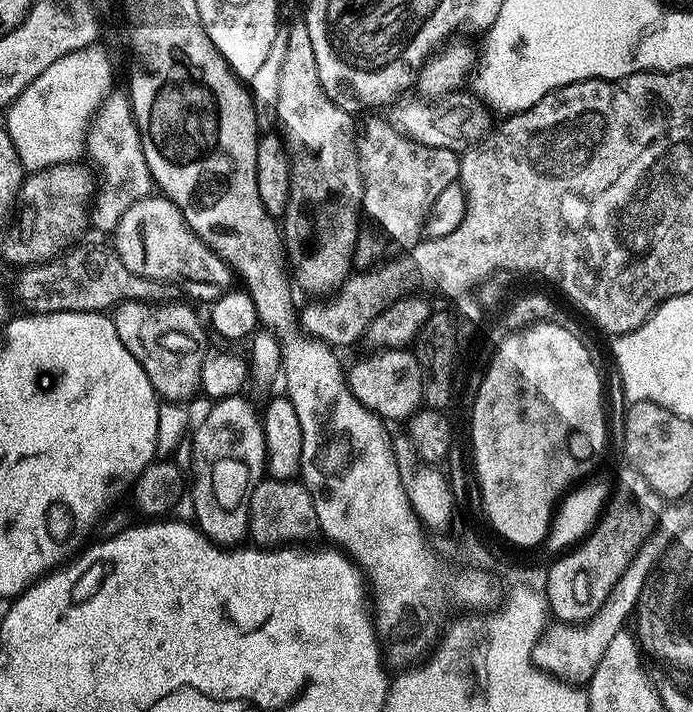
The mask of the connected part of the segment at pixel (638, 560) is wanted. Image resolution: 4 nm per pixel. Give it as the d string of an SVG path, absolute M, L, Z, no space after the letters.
M654 531L650 534L650 538L646 538L646 542L642 542L638 554L634 554L634 562L630 562L630 566L622 570L622 578L618 578L614 590L610 592L610 598L590 622L583 626L556 622L545 629L532 651L532 660L535 661L537 667L551 673L552 676L559 676L561 679L576 684L592 679L594 670L598 662L602 662L602 654L606 654L606 646L610 646L614 634L623 631L627 625L624 623L628 619L630 621L633 619L636 606L640 603L640 595L648 587L648 581L652 579L670 547L670 540L668 541L662 532Z

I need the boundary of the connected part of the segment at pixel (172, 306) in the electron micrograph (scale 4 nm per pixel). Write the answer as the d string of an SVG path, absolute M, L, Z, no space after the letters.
M126 300L117 304L111 313L118 338L122 338L122 346L126 346L126 350L130 350L134 358L138 358L157 397L168 402L184 402L192 391L195 393L199 389L202 362L209 351L209 333L206 331L205 321L203 324L196 317L196 312L190 305L176 303Z

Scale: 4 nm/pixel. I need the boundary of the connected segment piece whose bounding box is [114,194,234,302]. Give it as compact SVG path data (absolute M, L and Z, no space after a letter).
M151 194L135 202L118 222L114 238L116 255L126 262L126 270L151 280L177 286L193 284L196 296L205 302L217 300L222 292L233 287L234 269L188 226L186 218L163 194Z

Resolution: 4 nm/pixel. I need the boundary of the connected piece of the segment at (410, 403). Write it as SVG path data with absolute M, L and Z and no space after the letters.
M385 348L373 351L373 356L364 356L351 369L346 372L348 388L377 416L385 421L407 421L413 412L421 407L424 395L422 394L422 382L426 378L425 373L420 373L420 364L411 356L411 351L402 348Z

